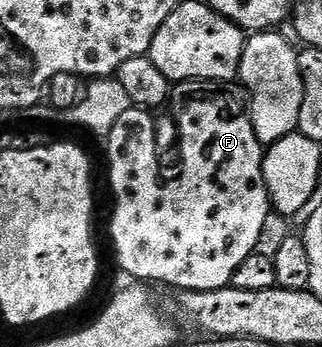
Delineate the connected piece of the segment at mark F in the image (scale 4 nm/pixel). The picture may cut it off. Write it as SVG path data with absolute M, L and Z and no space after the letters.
M197 80L194 82L178 82L171 87L170 94L173 99L184 98L176 106L176 118L180 121L180 163L177 166L163 166L162 163L156 159L156 122L151 118L149 111L144 108L129 108L126 112L122 112L122 116L118 119L118 124L114 124L114 128L109 132L106 145L108 145L108 178L112 181L112 194L116 197L116 215L112 218L112 246L116 249L116 258L120 261L120 266L129 274L129 279L139 280L144 284L153 284L152 282L165 282L168 286L173 286L176 292L183 292L186 290L222 290L225 289L231 283L233 276L238 272L238 268L247 258L256 253L256 245L258 244L258 236L262 233L262 224L266 224L269 214L273 213L272 201L268 199L268 189L264 183L264 155L266 153L265 147L258 140L256 135L256 129L252 123L252 116L249 107L246 105L245 99L235 94L234 91L228 90L232 88L225 88L219 82L206 82L203 80Z

